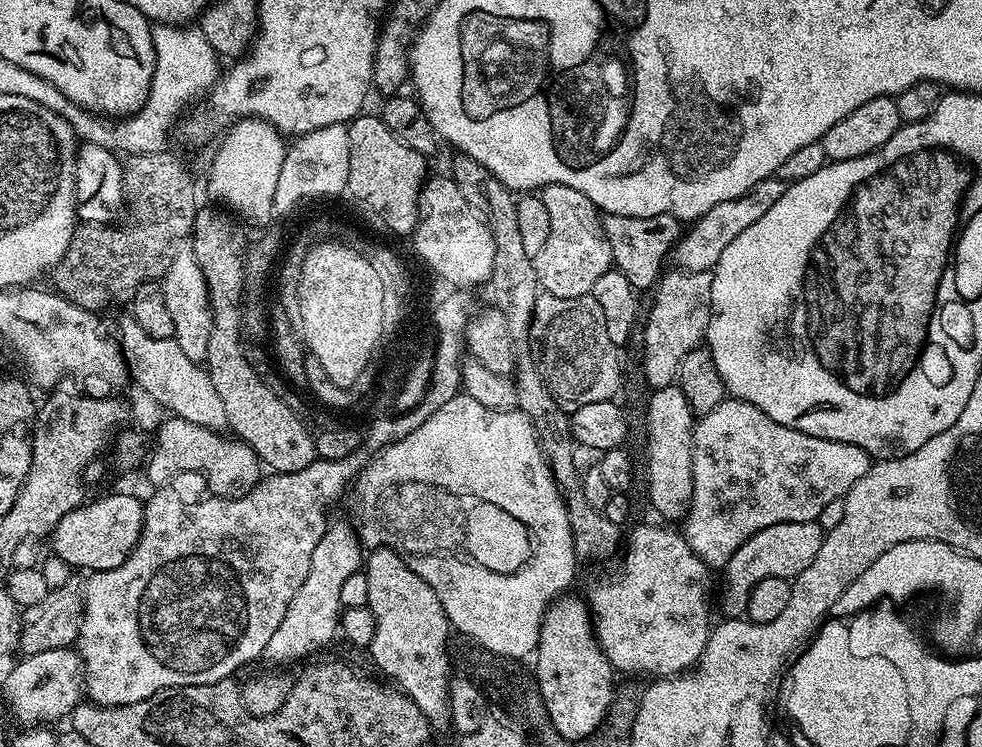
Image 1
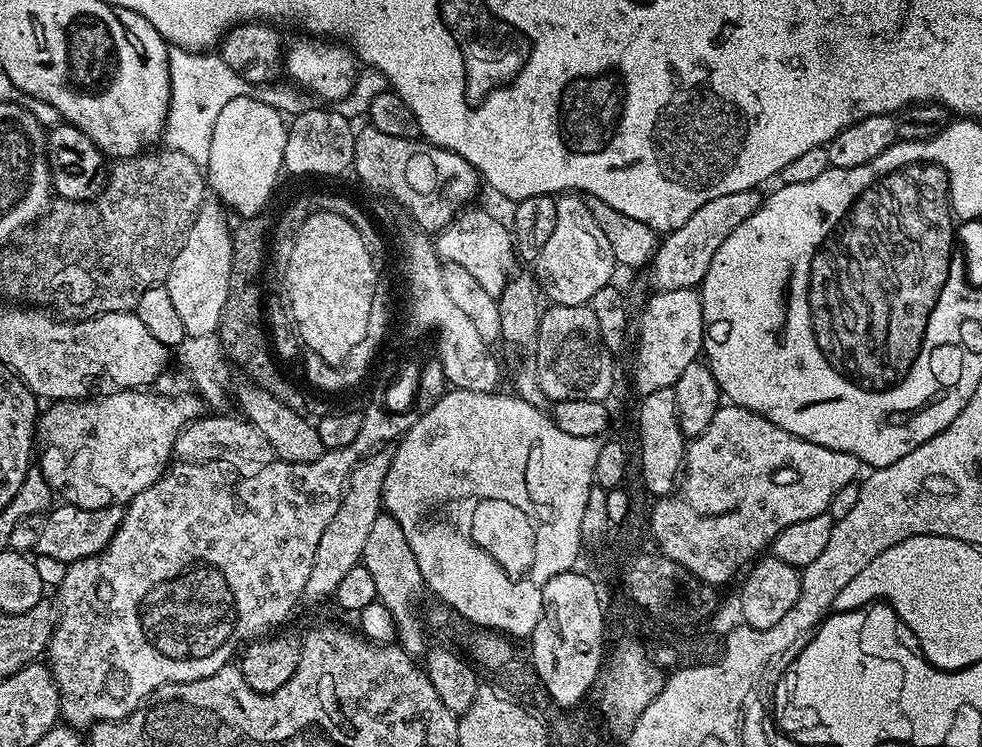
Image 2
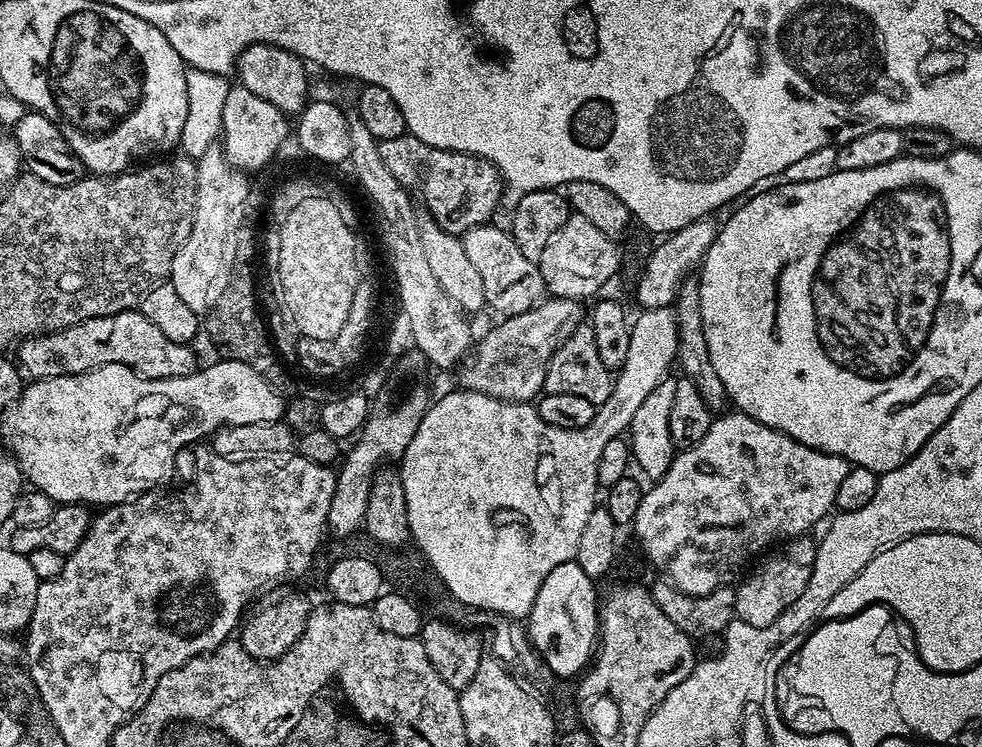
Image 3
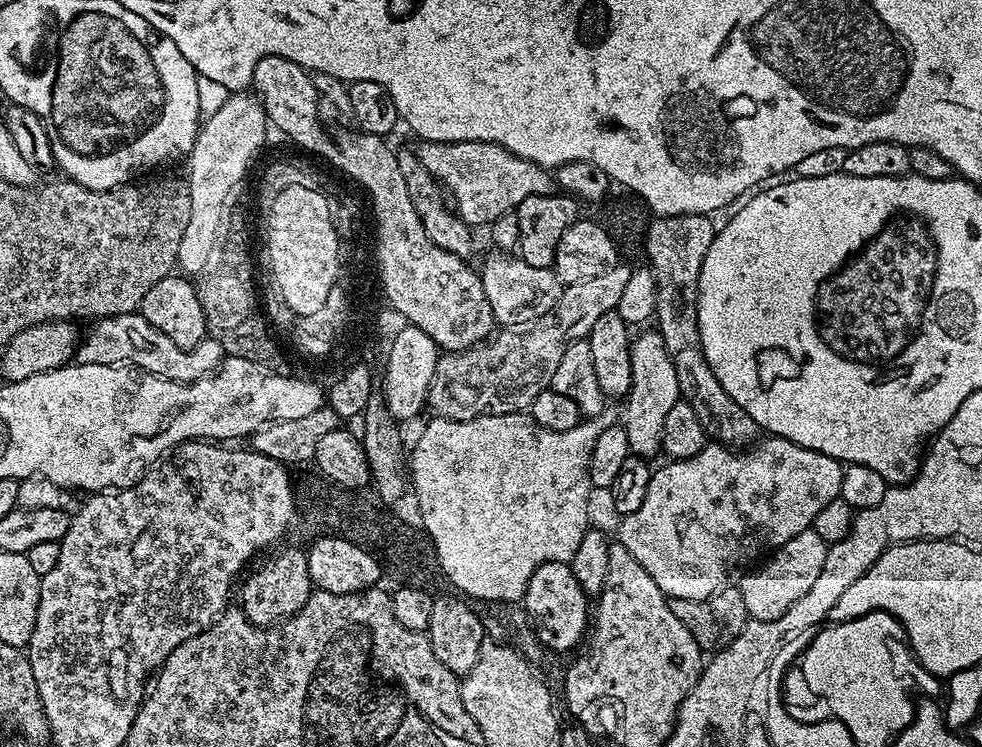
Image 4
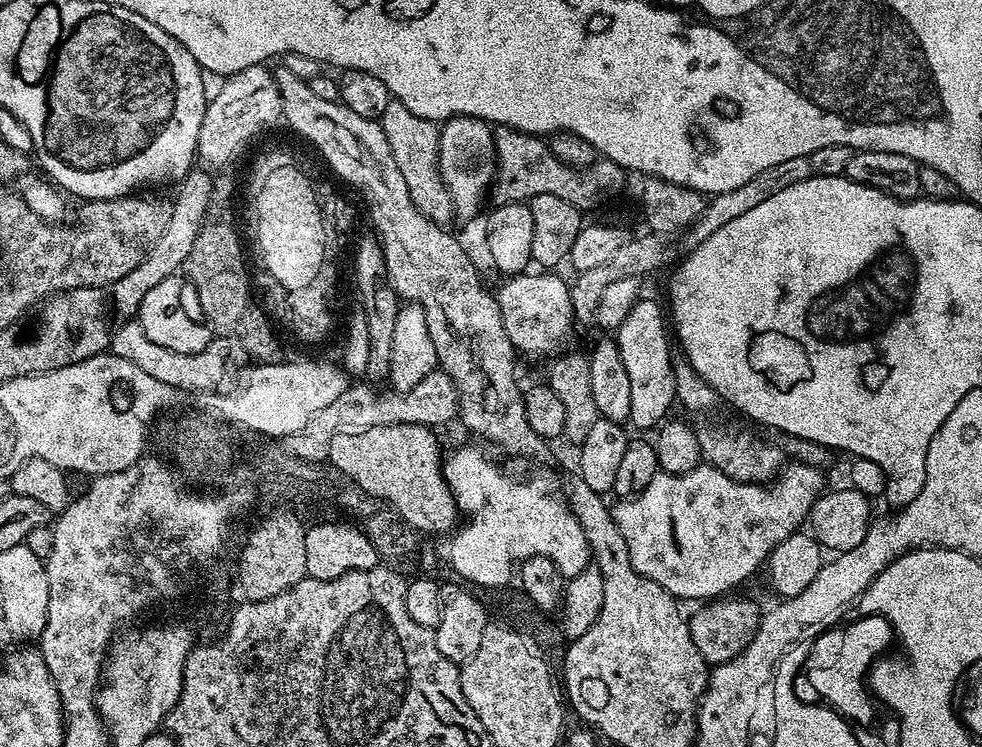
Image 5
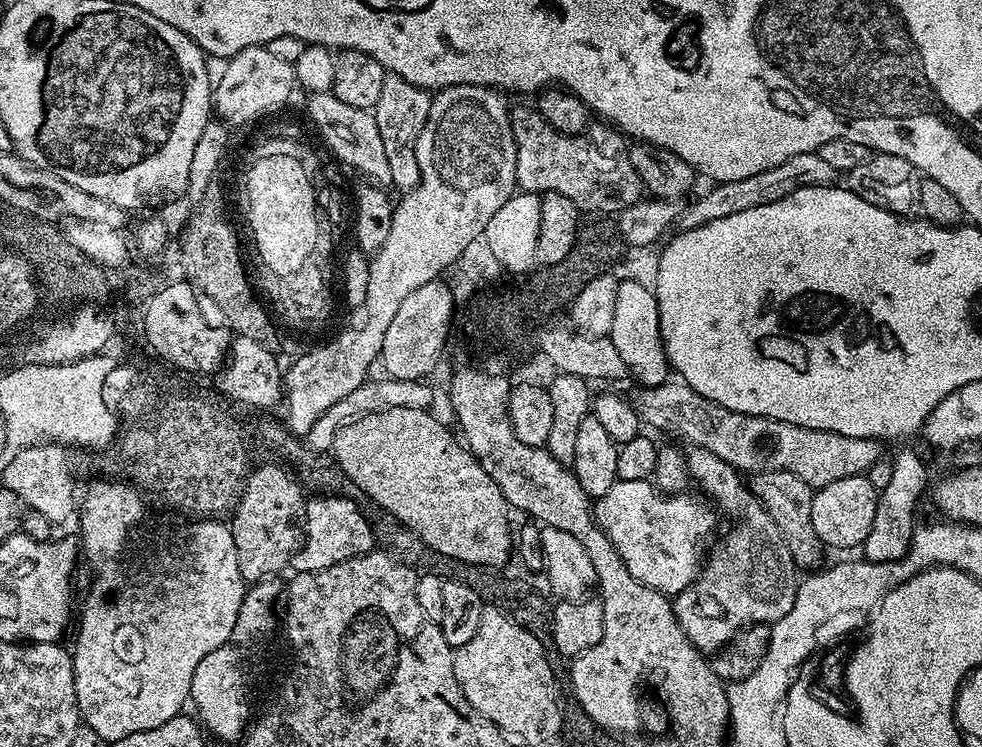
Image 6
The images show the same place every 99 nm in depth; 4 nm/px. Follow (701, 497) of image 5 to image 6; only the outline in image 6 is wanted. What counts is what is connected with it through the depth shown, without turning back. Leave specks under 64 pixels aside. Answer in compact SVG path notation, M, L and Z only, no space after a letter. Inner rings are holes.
M651 479L638 482L617 480L614 486L610 486L607 494L599 497L594 504L596 524L604 531L606 538L614 542L614 550L618 550L618 558L626 562L626 570L630 570L630 574L634 574L638 582L663 592L669 598L674 598L696 581L706 556L704 547L707 546L708 539L716 532L717 509L699 495L696 495L697 497L688 495L665 494Z

